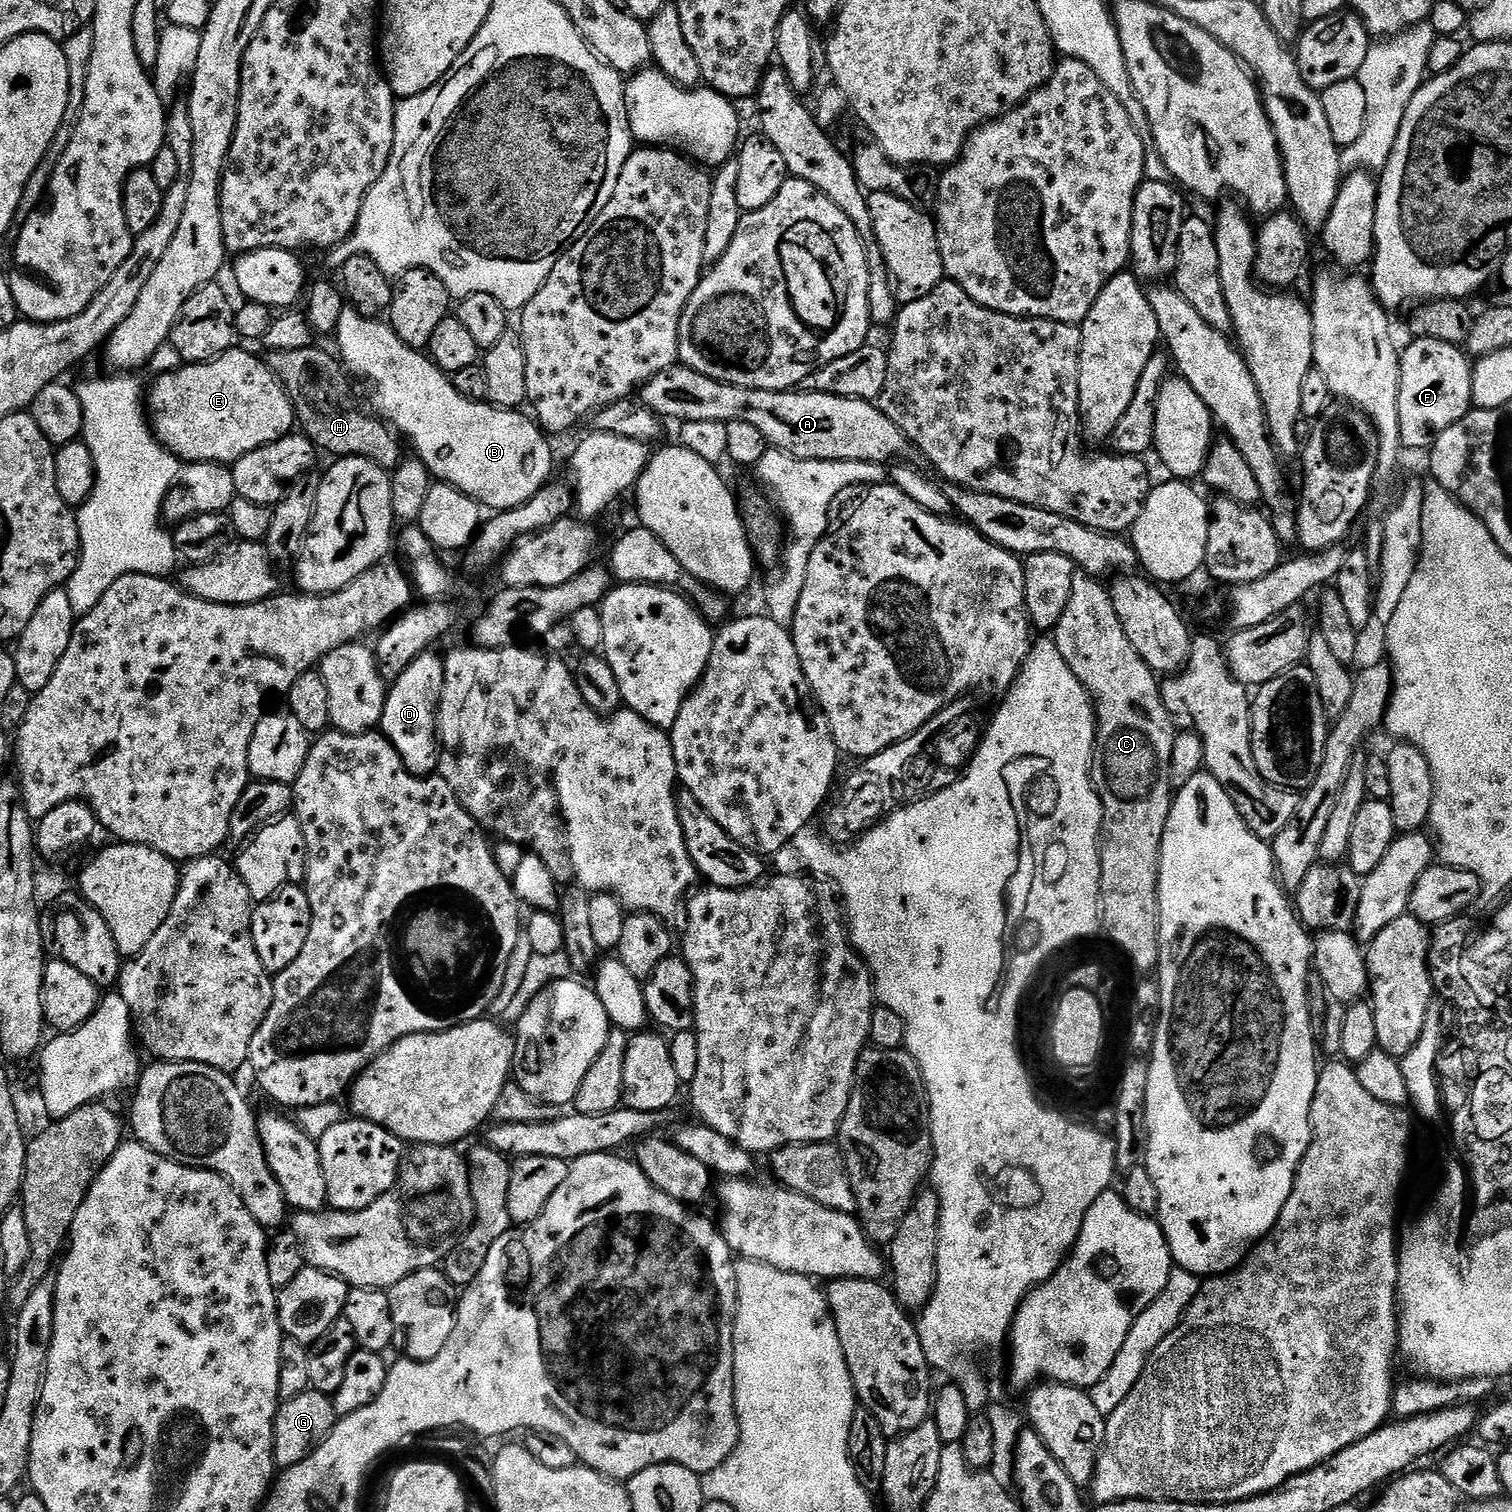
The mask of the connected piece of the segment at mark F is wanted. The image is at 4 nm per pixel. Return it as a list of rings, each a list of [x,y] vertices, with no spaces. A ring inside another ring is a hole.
[[[1422,337],[1411,343],[1408,349],[1400,352],[1398,418],[1402,445],[1405,449],[1428,450],[1441,432],[1454,426],[1454,422],[1461,420],[1473,407],[1472,364],[1469,357],[1450,342]]]

